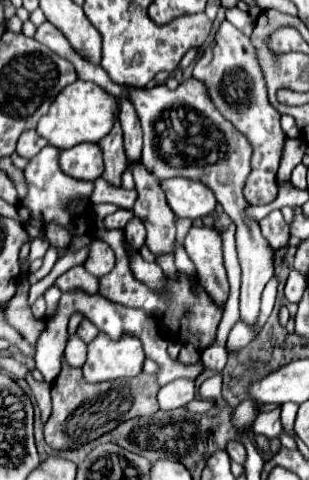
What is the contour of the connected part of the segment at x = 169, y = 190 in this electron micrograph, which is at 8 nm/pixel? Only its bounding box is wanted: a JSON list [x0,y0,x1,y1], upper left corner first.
[160,177,216,219]

